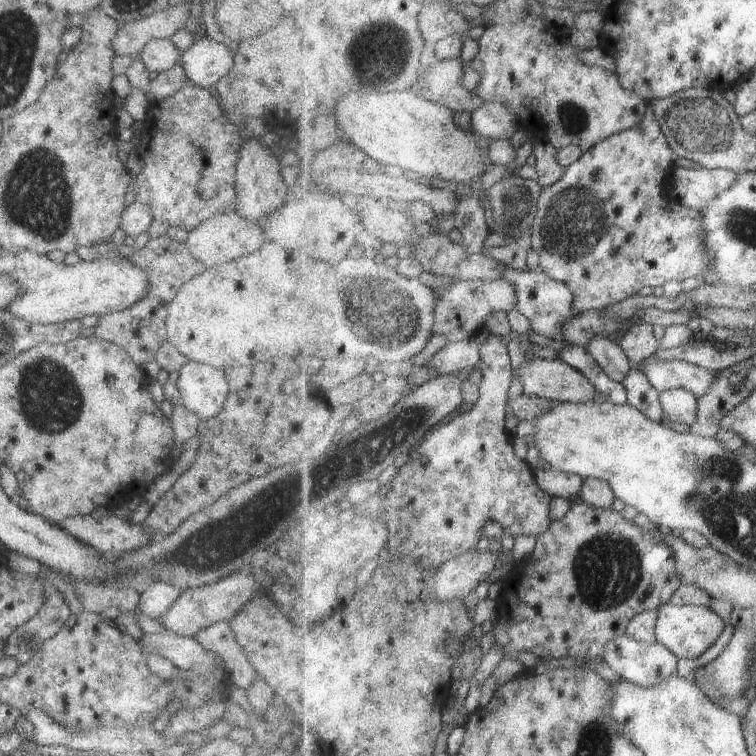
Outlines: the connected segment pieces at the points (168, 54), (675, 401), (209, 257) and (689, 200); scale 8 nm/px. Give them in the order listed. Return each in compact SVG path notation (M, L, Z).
M170 39L150 40L136 57L149 71L160 74L180 61L181 52Z
M678 388L661 393L665 421L671 424L693 425L698 414L698 397L688 388Z
M214 214L210 216L206 222L202 222L200 226L196 226L185 241L187 248L192 256L205 264L207 268L214 268L216 264L228 262L228 260L236 260L238 256L248 256L252 252L258 252L258 248L262 244L266 244L262 232L258 230L256 224L232 214Z
M674 168L674 190L682 204L700 212L708 208L710 200L720 192L737 184L739 174L728 168Z

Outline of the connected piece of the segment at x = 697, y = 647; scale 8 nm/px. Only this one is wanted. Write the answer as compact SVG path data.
M666 603L659 610L660 614L656 627L658 641L677 653L679 659L700 658L718 642L718 638L722 636L722 632L726 628L724 620L711 607L674 606L674 604Z

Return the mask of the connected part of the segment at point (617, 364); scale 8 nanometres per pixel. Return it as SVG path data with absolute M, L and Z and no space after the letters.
M596 336L588 349L612 380L623 383L630 374L633 366L619 342L610 340L606 336Z

